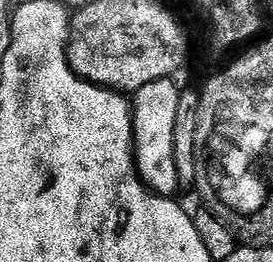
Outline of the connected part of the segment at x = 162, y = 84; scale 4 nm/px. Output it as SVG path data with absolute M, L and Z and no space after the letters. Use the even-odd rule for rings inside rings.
M174 78L149 81L134 92L131 116L135 134L135 168L148 191L156 195L174 196L180 190L177 161L173 161L173 129L177 129L177 103L181 87Z

